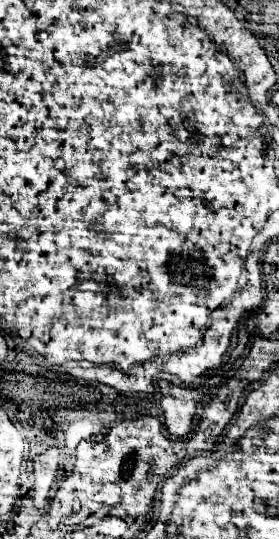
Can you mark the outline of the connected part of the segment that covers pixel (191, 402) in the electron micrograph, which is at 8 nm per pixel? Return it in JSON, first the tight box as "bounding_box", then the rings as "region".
{"bounding_box":[160,379,206,437],"region":[[[160,379],[160,391],[162,391],[162,409],[164,409],[166,429],[174,433],[176,437],[188,435],[192,431],[194,415],[204,405],[202,399],[206,391],[192,389],[192,387],[178,387],[164,379]]]}

